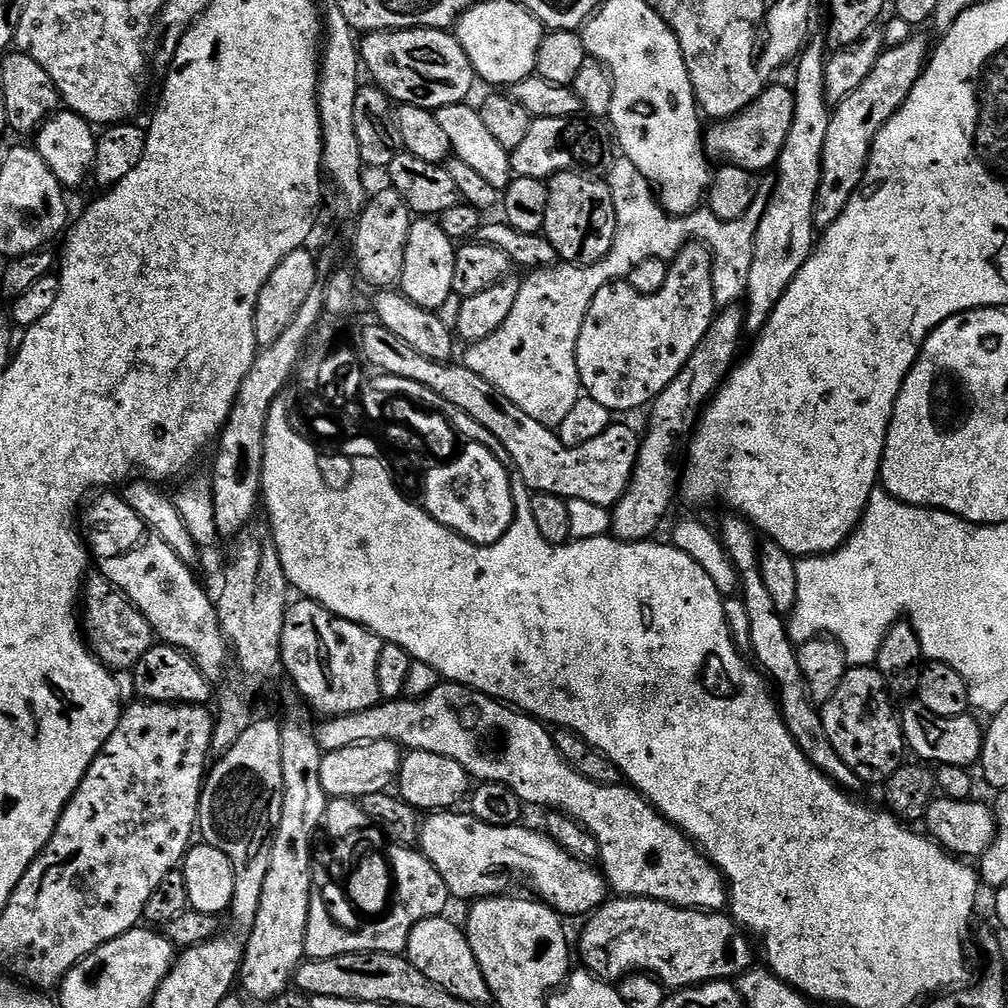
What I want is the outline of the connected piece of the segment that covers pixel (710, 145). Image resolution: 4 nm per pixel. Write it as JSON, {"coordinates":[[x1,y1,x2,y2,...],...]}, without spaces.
{"coordinates":[[786,83,765,88,763,94,749,106,743,108,737,116,713,123,703,137,704,146,709,157,717,156,720,162,746,172,759,174,775,169,776,161,786,146,786,134,790,134,790,122,794,122,794,94]]}

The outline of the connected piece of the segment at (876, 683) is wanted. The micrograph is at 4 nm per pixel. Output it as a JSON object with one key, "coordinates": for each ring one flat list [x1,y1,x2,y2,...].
{"coordinates":[[852,666,820,712,830,746,838,750,838,758,842,758,842,762,868,786,883,785,906,760,904,730,900,727,898,712,892,709,892,703,894,700,887,683,875,666]]}

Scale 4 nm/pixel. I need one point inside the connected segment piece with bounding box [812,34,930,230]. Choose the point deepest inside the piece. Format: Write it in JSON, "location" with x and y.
{"location":[856,120]}

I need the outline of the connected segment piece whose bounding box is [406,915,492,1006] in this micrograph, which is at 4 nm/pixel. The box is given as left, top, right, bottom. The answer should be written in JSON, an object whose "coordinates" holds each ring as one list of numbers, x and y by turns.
{"coordinates":[[443,915,418,922,418,926,410,930,406,958,414,967,422,970,422,974,426,974,430,982,442,986,442,990,446,990,454,998,470,1002,474,1006,489,1003,492,992,486,986,486,978,478,966,478,958,474,958,474,950,470,950,465,929,448,919,447,915]]}

